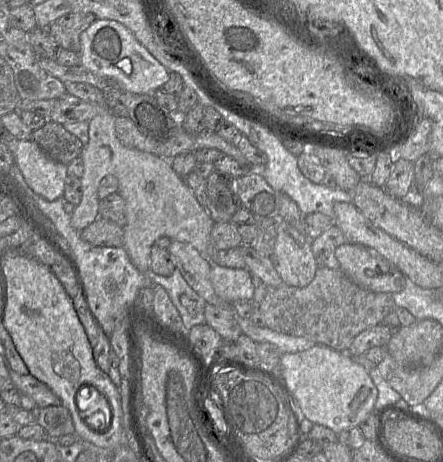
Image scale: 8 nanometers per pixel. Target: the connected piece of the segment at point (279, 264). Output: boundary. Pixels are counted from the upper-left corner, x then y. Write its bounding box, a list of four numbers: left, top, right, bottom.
[270,215,318,287]

